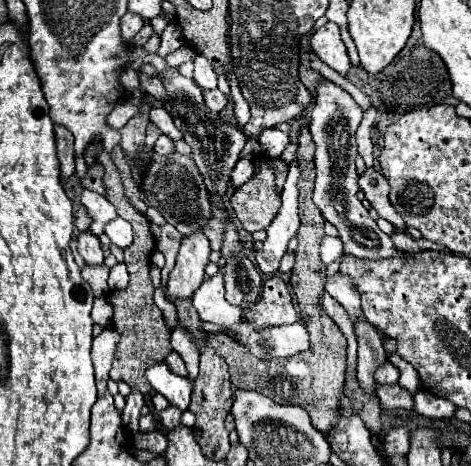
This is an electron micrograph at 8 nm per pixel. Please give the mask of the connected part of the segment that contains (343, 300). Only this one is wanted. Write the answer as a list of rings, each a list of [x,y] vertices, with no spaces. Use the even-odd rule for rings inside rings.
[[[338,273],[336,277],[328,279],[326,291],[346,309],[346,313],[348,313],[350,319],[352,319],[352,323],[360,321],[360,317],[362,317],[360,295],[358,295],[358,291],[352,287],[352,281],[350,281],[346,275]]]

